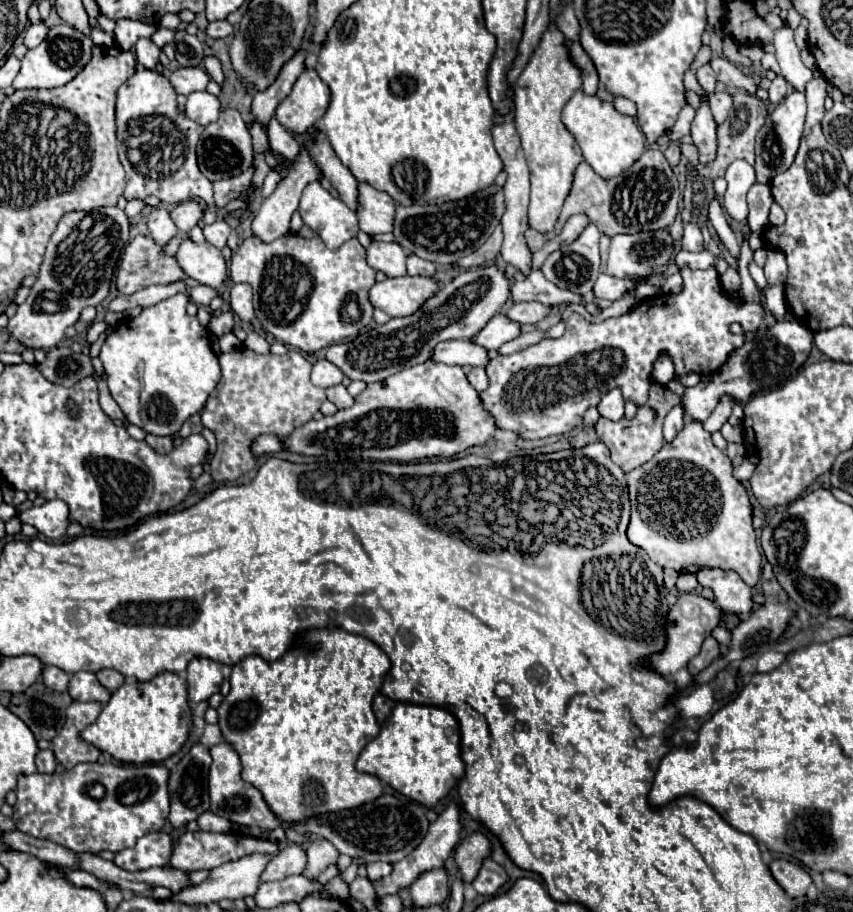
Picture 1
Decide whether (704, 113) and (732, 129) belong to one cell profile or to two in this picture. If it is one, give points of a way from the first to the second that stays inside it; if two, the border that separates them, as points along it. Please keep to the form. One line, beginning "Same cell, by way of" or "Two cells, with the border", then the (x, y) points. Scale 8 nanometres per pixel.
Two cells, with the border (689, 142), (698, 149), (700, 163), (704, 165), (712, 164), (716, 160), (718, 148), (717, 126)

